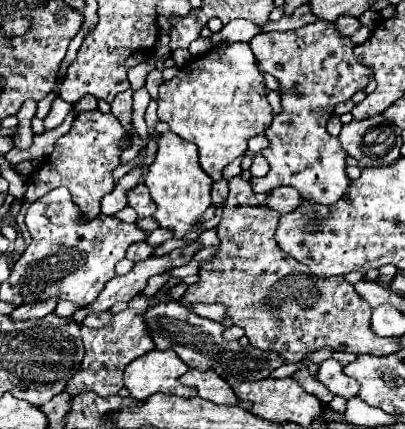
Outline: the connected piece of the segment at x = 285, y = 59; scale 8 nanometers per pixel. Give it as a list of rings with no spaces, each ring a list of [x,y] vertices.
[[[323,20],[293,32],[257,34],[249,44],[261,68],[273,74],[281,88],[281,112],[275,114],[271,126],[265,128],[269,146],[261,150],[271,170],[267,176],[251,178],[249,184],[257,192],[293,186],[305,200],[327,206],[337,202],[351,180],[345,172],[347,154],[339,140],[327,132],[327,120],[337,102],[349,100],[357,90],[367,86],[371,70],[355,60],[349,38],[341,38],[335,26]]]

